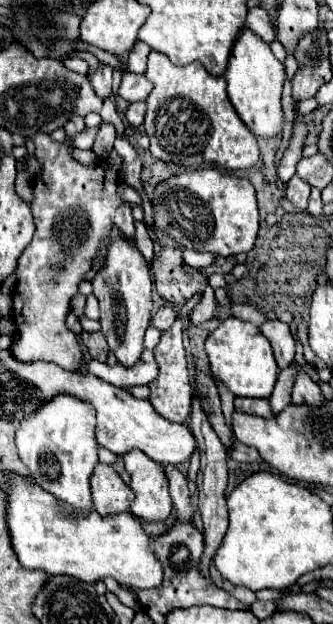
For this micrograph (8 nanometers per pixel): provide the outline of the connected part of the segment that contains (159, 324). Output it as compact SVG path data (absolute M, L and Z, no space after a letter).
M162 306L154 316L152 316L152 326L154 328L158 328L160 332L164 332L164 330L168 330L170 326L172 326L172 322L176 320L176 312L170 308L170 306Z

